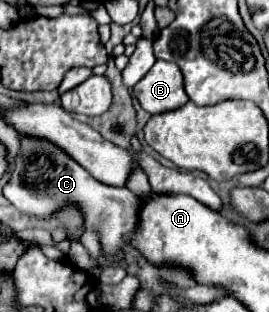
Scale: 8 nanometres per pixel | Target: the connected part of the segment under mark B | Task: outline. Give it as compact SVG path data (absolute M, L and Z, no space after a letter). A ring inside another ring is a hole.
M156 61L152 69L134 85L132 95L150 115L178 109L188 101L182 71L170 61Z

